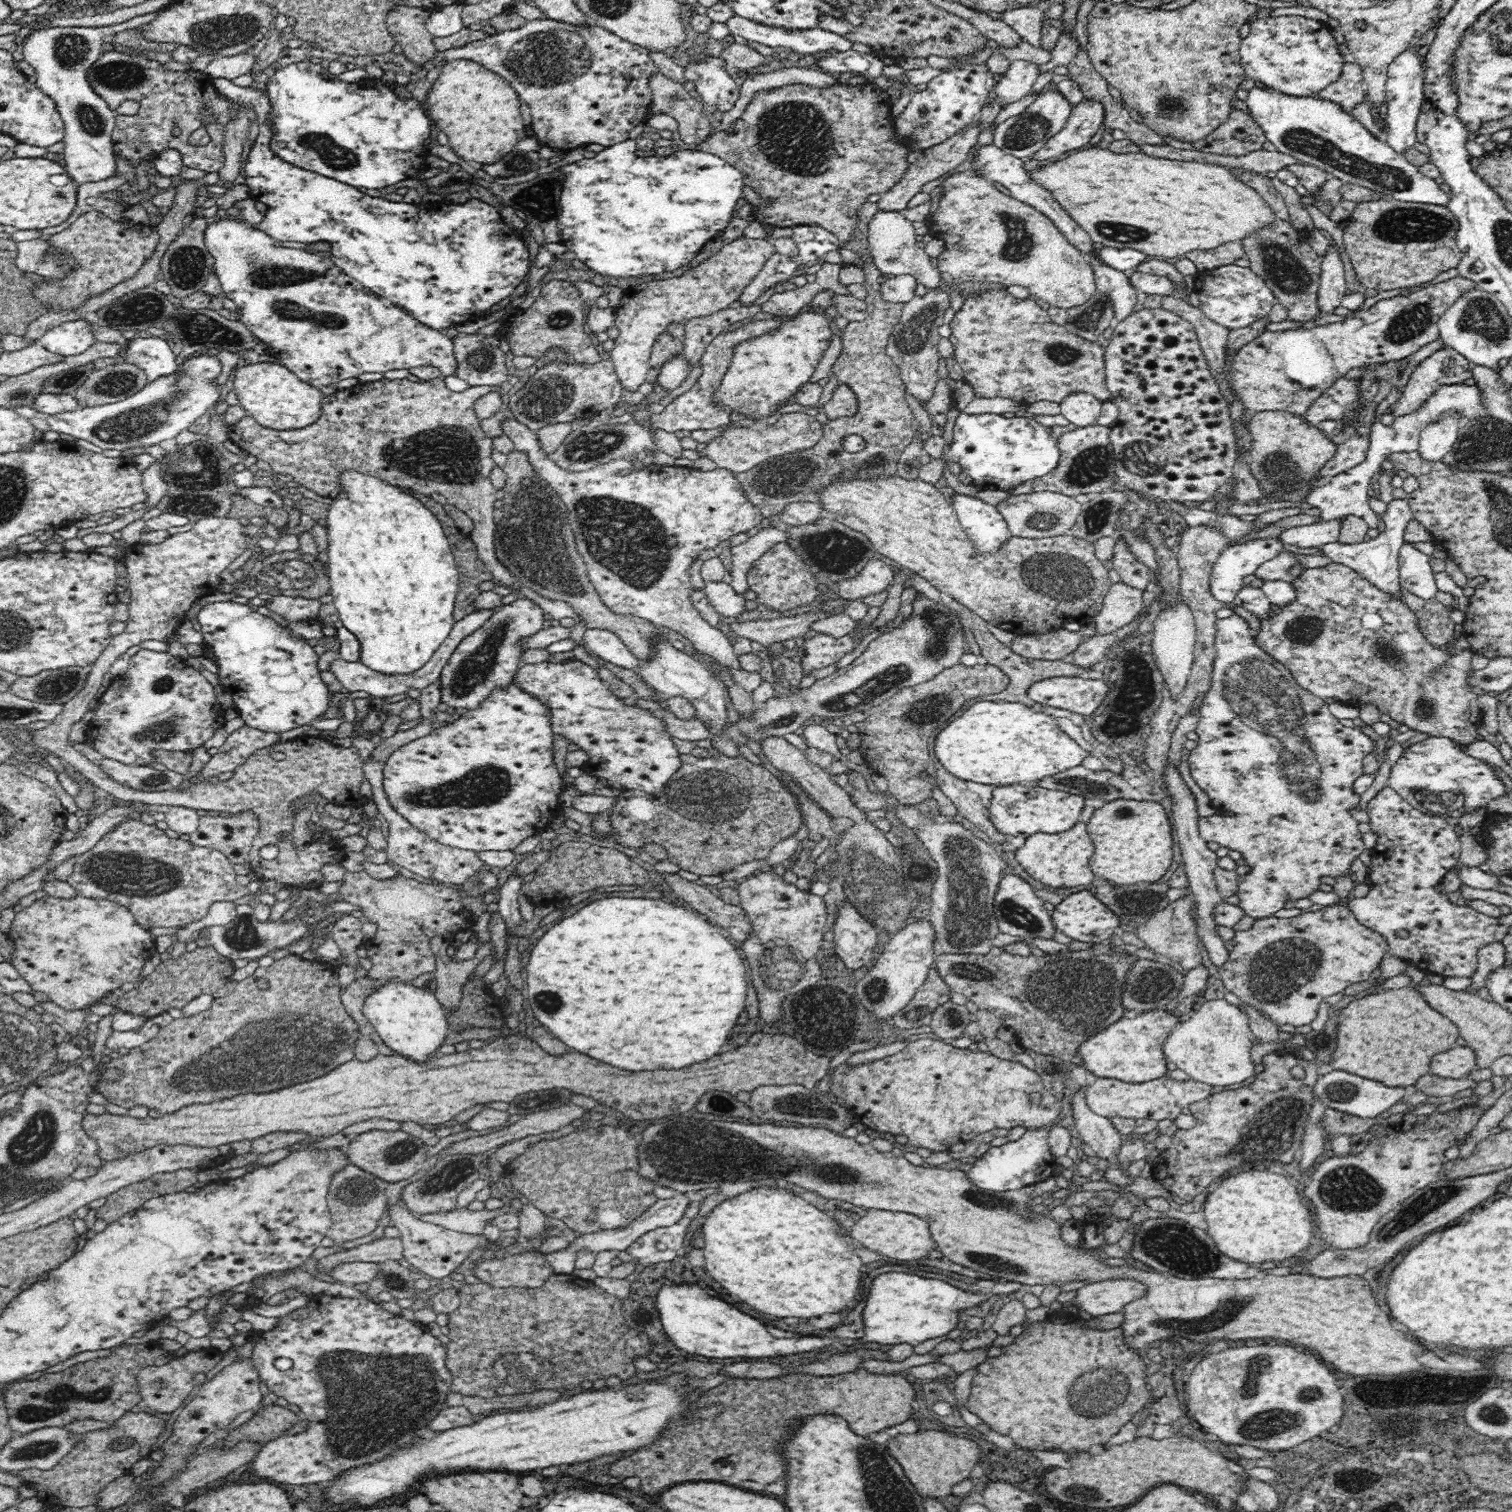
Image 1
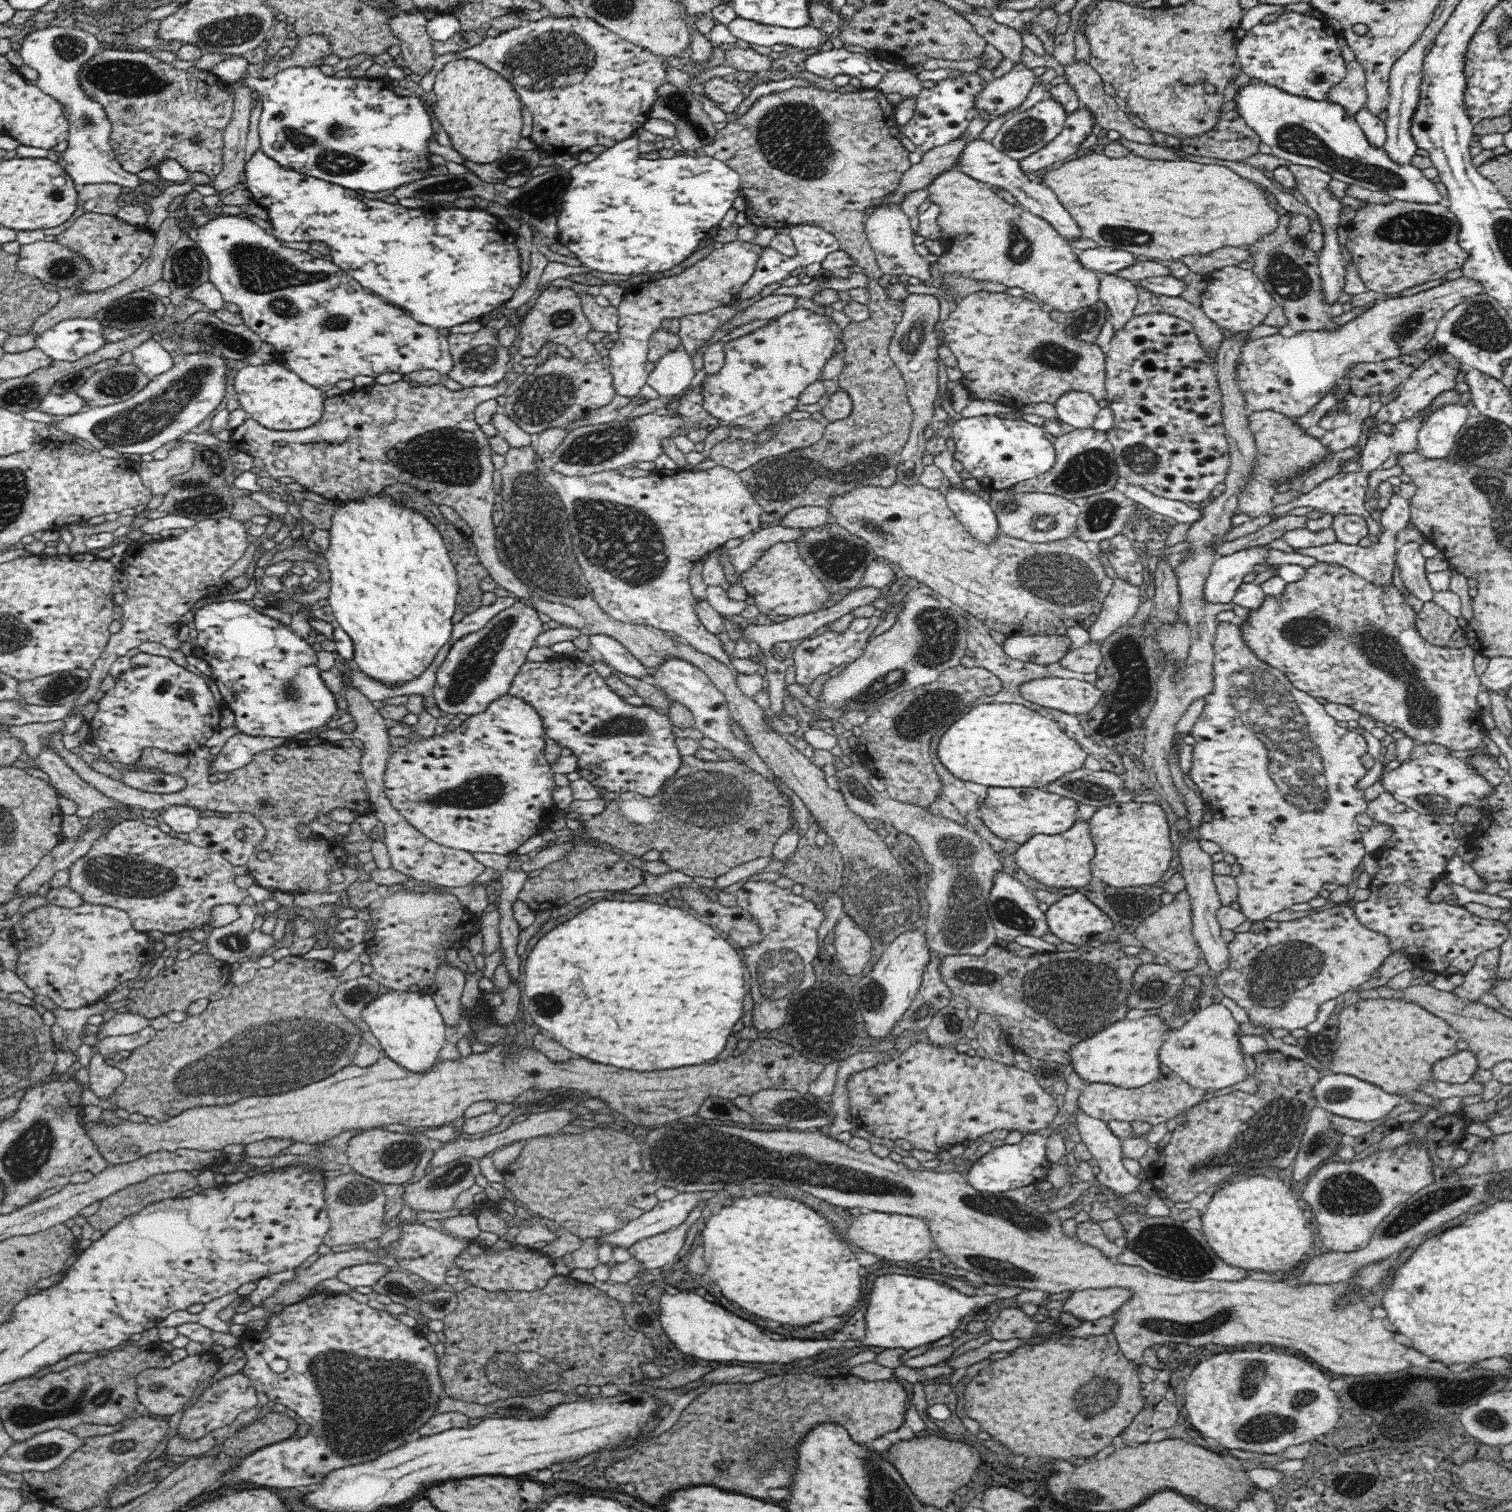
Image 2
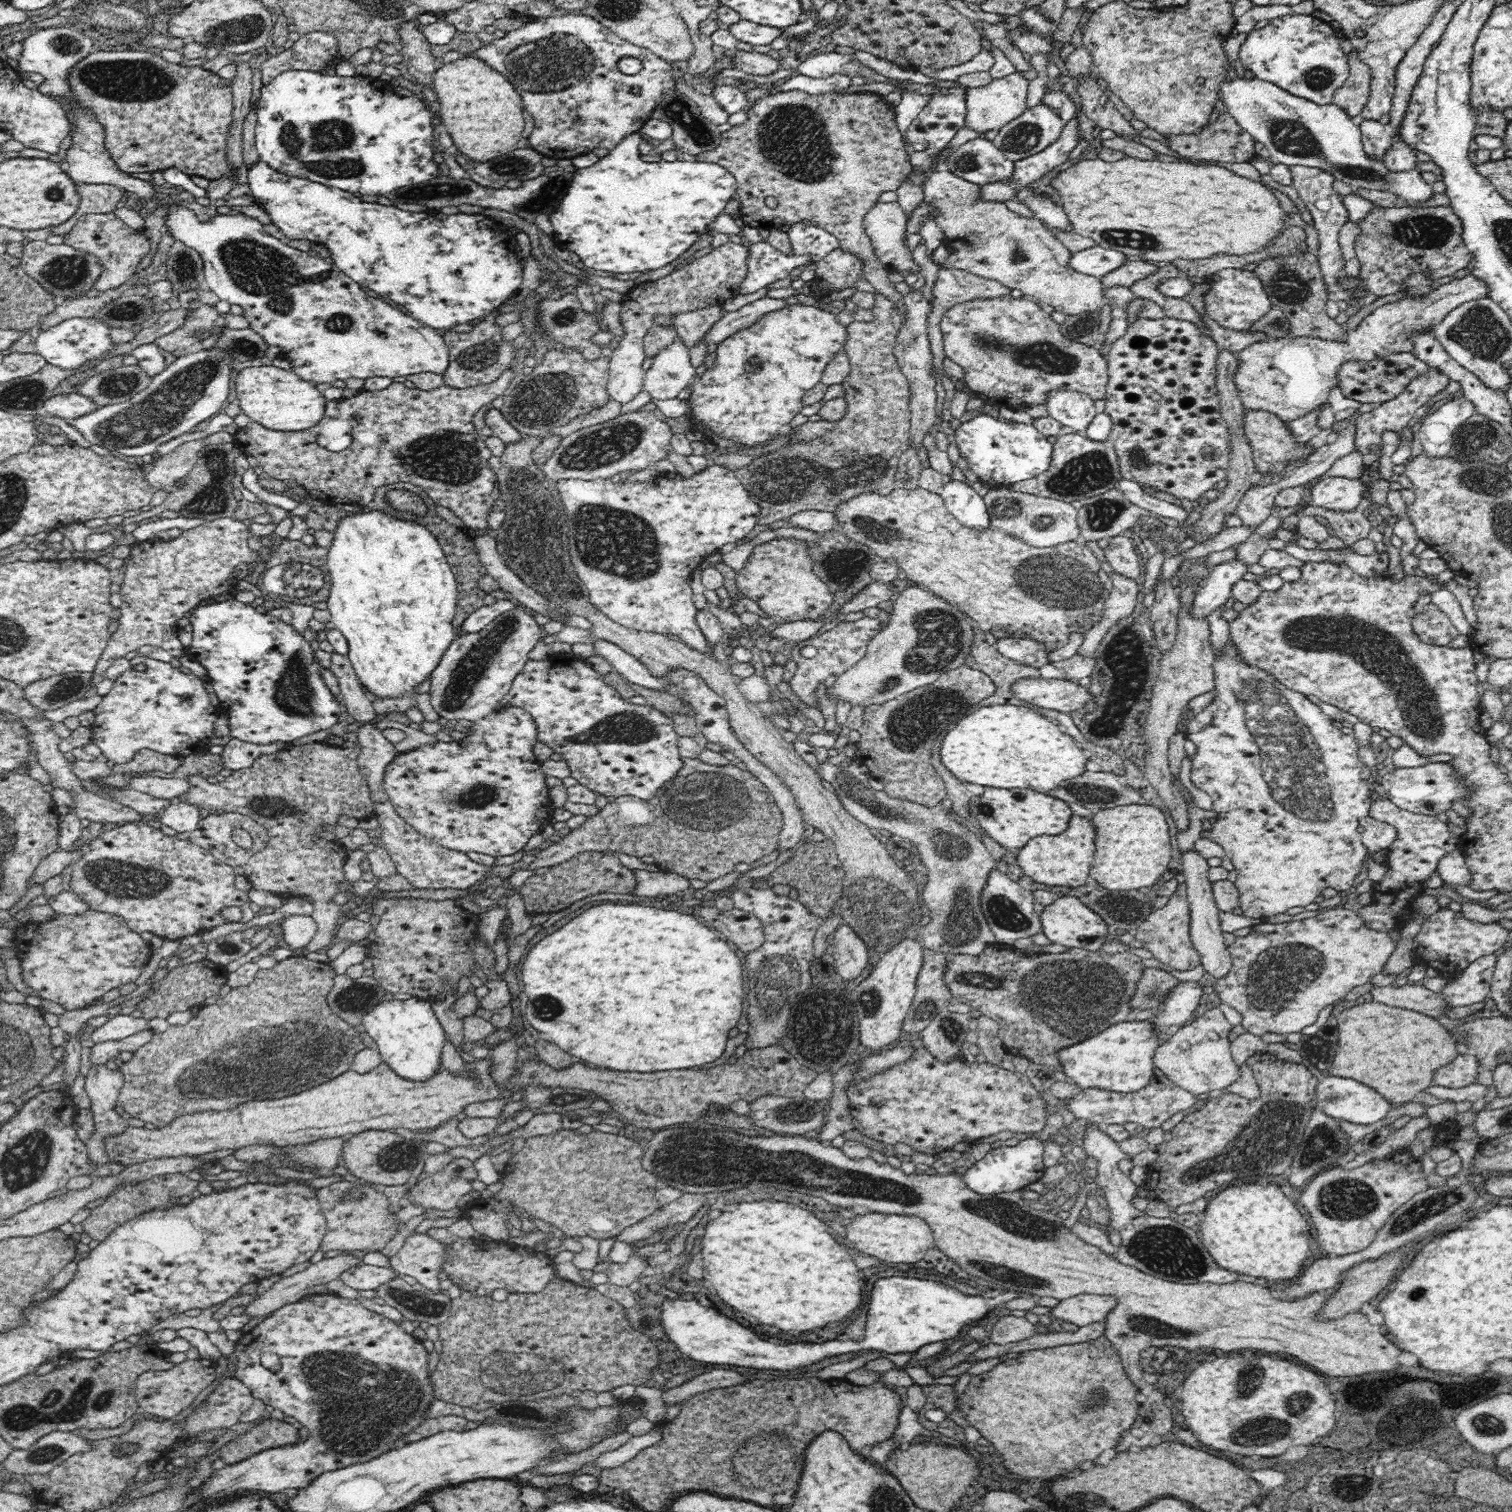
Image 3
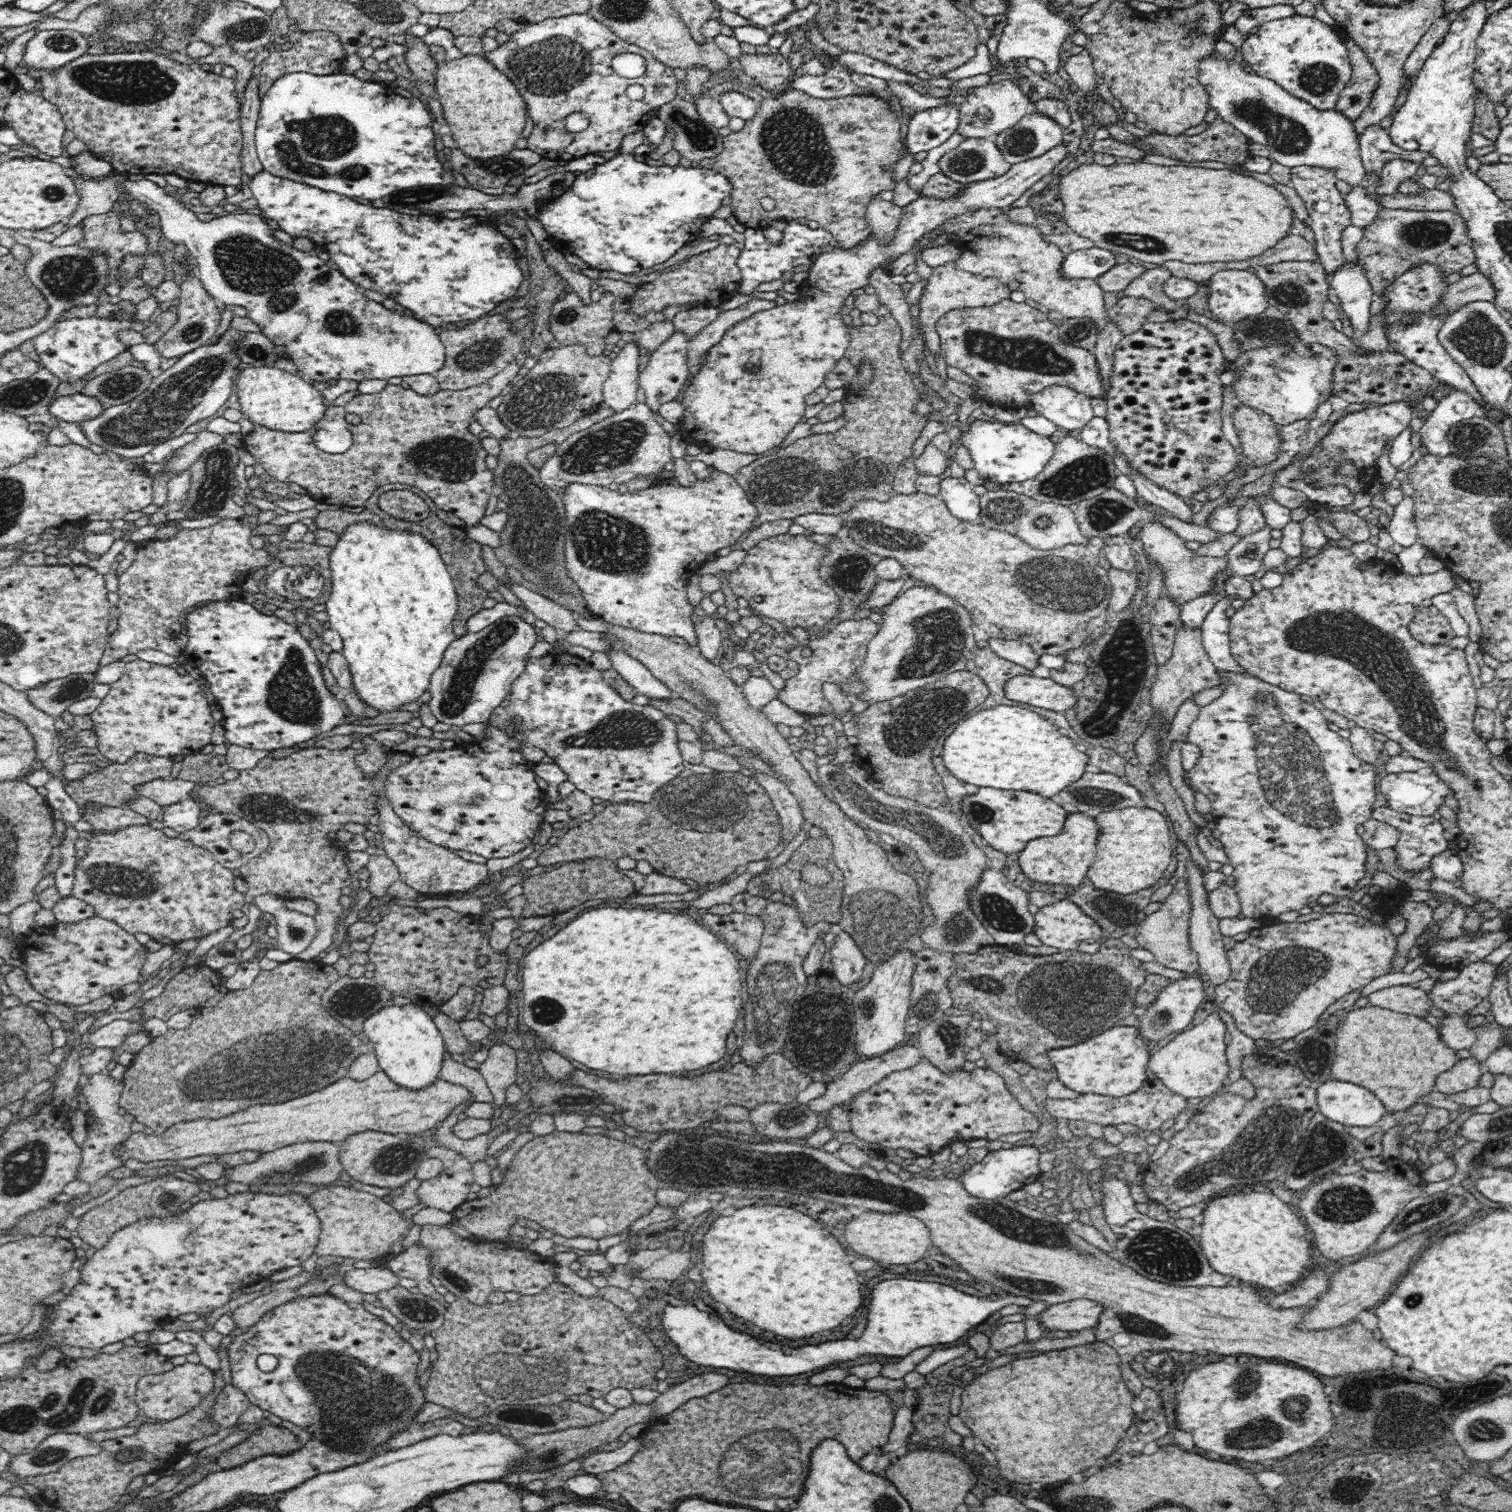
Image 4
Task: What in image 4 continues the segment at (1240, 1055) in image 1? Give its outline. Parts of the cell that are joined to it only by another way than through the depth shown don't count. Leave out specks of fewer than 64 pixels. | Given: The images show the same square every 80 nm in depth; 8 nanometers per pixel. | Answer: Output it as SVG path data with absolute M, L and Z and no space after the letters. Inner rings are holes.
M1216 1013L1206 1017L1202 1024L1180 1031L1178 1036L1149 1058L1150 1070L1167 1090L1186 1100L1202 1100L1216 1093L1228 1078L1226 1062L1226 1025Z

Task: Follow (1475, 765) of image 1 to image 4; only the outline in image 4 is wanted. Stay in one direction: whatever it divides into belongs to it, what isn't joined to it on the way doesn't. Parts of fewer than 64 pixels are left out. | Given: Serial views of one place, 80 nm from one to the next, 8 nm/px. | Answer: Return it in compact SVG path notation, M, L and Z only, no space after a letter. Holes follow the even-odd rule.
M1400 772L1397 774L1387 774L1385 778L1379 780L1380 800L1390 809L1412 816L1436 816L1436 812L1444 804L1444 796L1450 796L1450 787L1444 784L1438 775L1432 772L1427 776L1421 776L1416 772Z

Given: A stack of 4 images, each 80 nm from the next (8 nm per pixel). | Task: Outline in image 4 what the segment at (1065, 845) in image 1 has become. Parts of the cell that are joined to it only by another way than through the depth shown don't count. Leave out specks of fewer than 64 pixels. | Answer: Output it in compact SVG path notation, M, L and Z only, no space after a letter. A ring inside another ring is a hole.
M1074 812L1066 814L1064 828L1056 836L1038 837L1030 842L1018 853L1019 862L1024 875L1033 880L1037 886L1068 885L1078 886L1084 878L1088 868L1096 856L1096 838L1098 825L1091 816Z

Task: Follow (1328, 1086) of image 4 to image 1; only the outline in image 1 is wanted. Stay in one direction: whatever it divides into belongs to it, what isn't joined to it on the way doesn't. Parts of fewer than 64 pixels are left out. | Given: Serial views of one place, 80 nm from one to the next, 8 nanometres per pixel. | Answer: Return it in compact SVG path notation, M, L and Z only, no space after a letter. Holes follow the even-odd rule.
M1332 1070L1332 1072L1328 1072L1328 1074L1319 1078L1312 1092L1328 1109L1360 1116L1360 1118L1374 1118L1374 1116L1380 1116L1384 1111L1402 1102L1408 1089L1389 1088L1380 1082L1367 1080L1356 1074L1350 1074L1342 1070Z

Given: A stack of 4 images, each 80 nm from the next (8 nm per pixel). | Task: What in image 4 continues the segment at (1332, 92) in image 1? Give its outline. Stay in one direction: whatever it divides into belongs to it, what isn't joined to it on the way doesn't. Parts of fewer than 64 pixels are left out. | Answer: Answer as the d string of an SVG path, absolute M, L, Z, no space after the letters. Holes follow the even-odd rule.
M1340 28L1336 29L1345 42L1349 59L1353 66L1350 82L1339 94L1337 110L1344 117L1354 122L1370 106L1375 90L1379 87L1380 77L1377 68L1366 56L1366 51L1360 48Z

